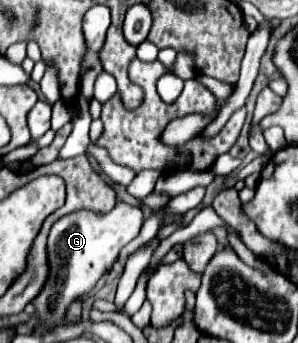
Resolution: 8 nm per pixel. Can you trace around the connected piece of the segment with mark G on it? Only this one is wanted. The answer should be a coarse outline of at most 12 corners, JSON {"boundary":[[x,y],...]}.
{"boundary":[[77,211],[49,233],[43,323],[91,291],[139,235],[143,211]]}

